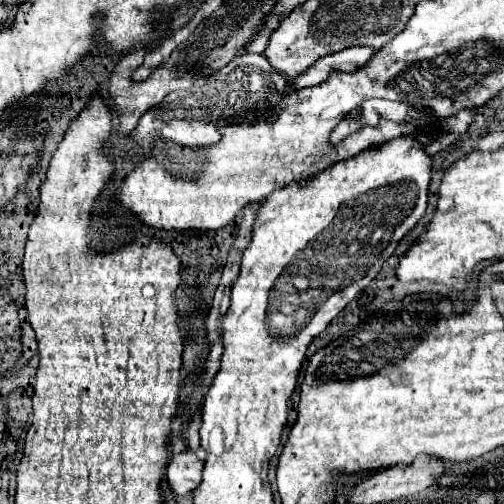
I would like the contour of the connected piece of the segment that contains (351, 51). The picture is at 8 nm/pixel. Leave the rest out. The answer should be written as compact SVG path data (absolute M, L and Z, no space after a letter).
M347 47L339 53L325 55L313 67L309 67L303 75L299 75L295 79L295 85L307 87L307 85L323 83L323 79L327 79L327 75L331 75L331 71L355 73L355 71L359 71L359 67L365 67L365 63L369 63L373 55L375 55L373 47Z

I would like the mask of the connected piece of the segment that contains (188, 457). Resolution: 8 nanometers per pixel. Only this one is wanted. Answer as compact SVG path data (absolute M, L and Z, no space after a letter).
M193 453L175 455L167 465L167 481L175 495L189 495L201 483L203 461Z

